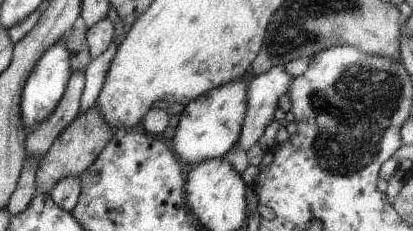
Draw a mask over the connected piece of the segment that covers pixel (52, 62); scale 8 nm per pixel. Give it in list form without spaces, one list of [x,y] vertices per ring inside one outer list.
[[[55,41],[51,47],[47,47],[41,57],[37,59],[37,63],[31,69],[27,81],[23,84],[21,97],[19,97],[19,111],[21,113],[21,123],[25,130],[33,125],[37,125],[39,121],[43,121],[45,117],[49,117],[57,102],[61,99],[65,86],[69,77],[71,77],[69,49],[65,47],[65,41]]]

